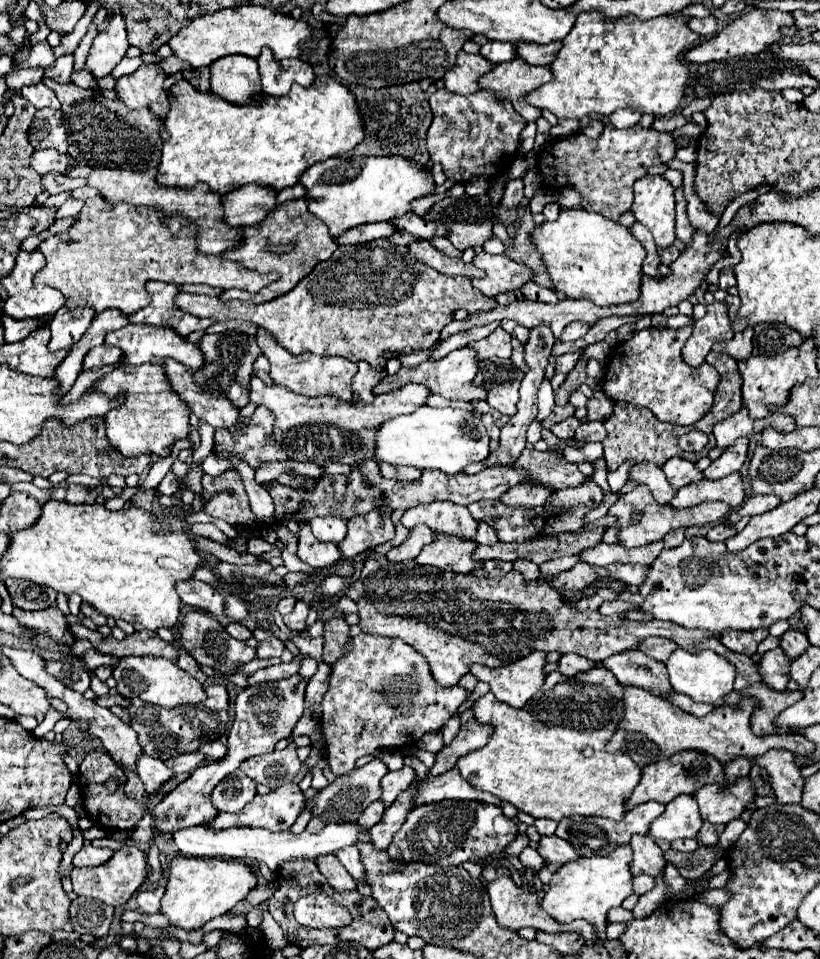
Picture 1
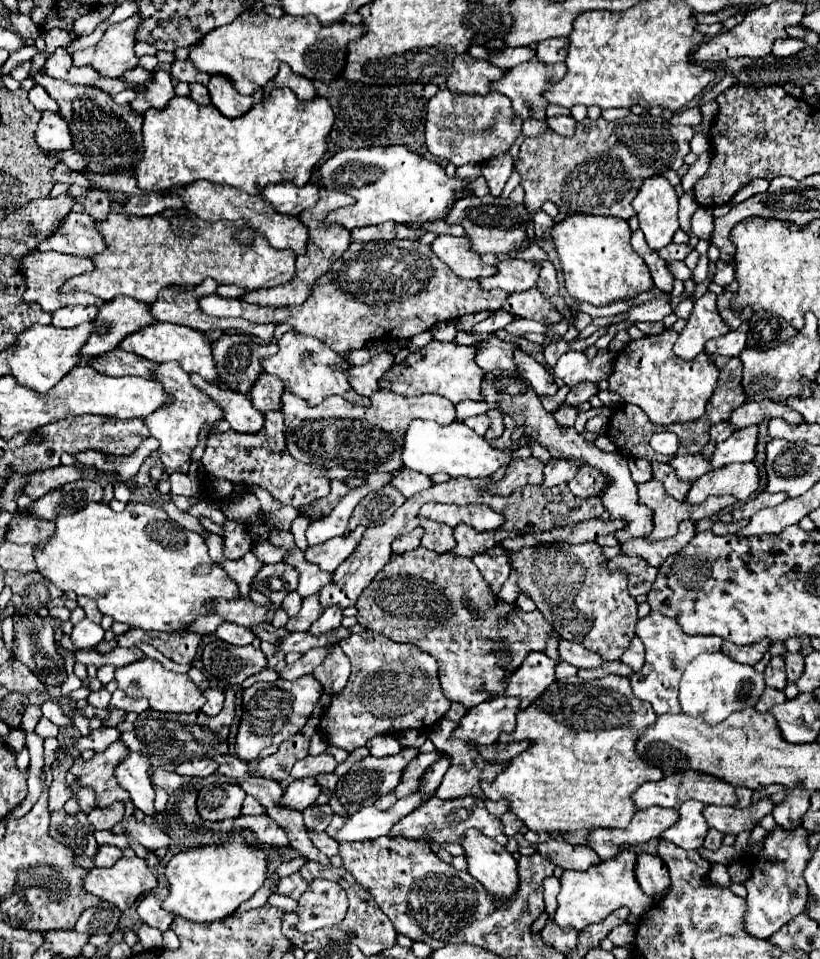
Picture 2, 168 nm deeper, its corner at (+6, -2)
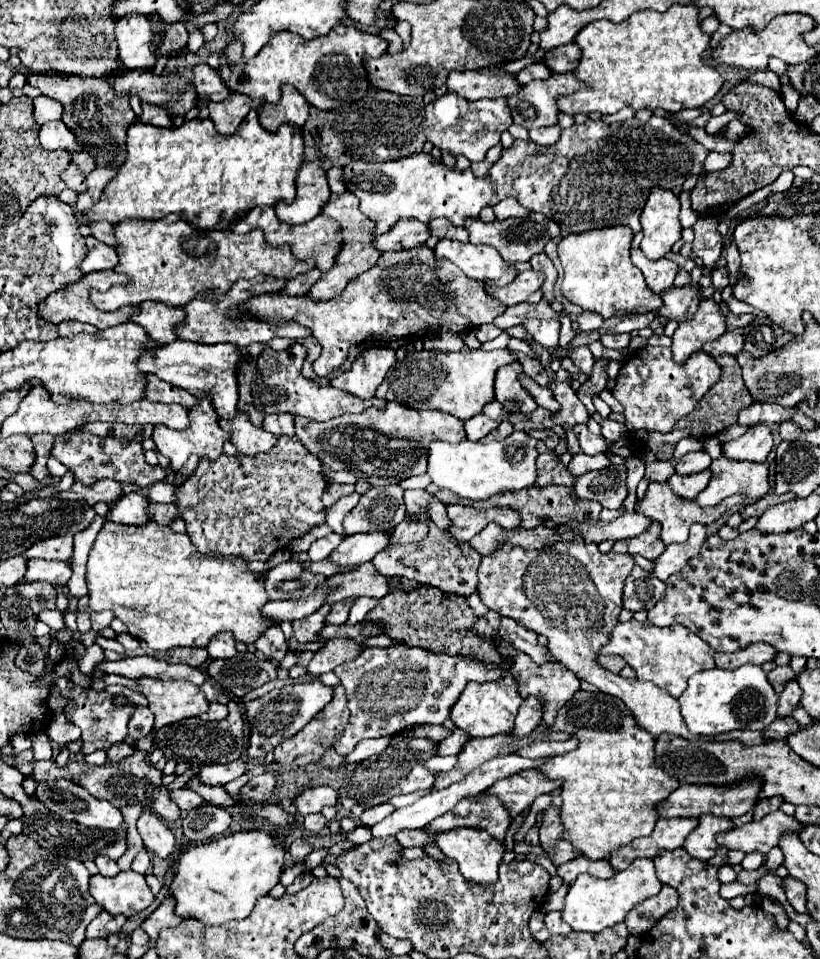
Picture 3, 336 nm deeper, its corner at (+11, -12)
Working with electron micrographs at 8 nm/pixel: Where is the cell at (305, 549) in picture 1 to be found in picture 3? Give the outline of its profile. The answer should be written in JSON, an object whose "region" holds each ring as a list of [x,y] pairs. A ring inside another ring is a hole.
{"region":[[[382,532],[368,534],[352,534],[342,540],[342,544],[328,556],[328,560],[340,568],[348,568],[350,572],[358,570],[358,566],[370,562],[378,552],[388,546],[388,536]]]}

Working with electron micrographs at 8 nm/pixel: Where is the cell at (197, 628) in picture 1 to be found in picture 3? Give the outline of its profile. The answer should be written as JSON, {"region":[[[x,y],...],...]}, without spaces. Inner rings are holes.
{"region":[[[236,654],[228,660],[210,660],[206,674],[224,690],[242,698],[246,692],[276,680],[276,664],[268,658],[260,660],[256,654]]]}

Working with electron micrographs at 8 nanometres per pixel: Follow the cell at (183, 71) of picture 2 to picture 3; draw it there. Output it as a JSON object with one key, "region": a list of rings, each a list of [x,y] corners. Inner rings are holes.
{"region":[[[196,64],[192,68],[190,82],[202,100],[206,100],[206,98],[208,100],[224,100],[230,94],[230,90],[224,86],[218,72],[214,68],[210,68],[208,64]]]}

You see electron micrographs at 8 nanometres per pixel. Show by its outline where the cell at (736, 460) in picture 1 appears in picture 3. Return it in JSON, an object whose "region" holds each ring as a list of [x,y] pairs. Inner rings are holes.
{"region":[[[762,424],[748,428],[748,432],[742,438],[722,444],[722,456],[730,460],[766,462],[770,450],[772,450],[772,430]]]}

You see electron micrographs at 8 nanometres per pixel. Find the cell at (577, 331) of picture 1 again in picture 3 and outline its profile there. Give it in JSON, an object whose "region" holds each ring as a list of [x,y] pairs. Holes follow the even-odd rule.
{"region":[[[584,312],[578,316],[578,326],[582,332],[592,332],[592,330],[598,330],[602,328],[602,322],[604,318],[600,314],[592,314],[592,312]]]}

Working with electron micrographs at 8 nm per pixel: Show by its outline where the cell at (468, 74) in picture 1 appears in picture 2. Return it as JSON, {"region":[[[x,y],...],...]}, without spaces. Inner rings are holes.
{"region":[[[461,54],[453,62],[453,72],[447,78],[447,88],[453,92],[487,94],[491,92],[489,84],[503,76],[505,76],[505,70],[493,66],[491,62],[471,58],[469,54]]]}

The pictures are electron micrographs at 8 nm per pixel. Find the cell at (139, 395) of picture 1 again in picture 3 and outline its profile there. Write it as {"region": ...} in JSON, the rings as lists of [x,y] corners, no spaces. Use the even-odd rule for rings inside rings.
{"region":[[[208,396],[198,398],[198,404],[188,410],[188,418],[190,418],[190,426],[184,430],[172,430],[172,428],[164,428],[164,424],[156,424],[154,432],[152,432],[152,440],[154,440],[156,448],[170,460],[172,472],[180,472],[180,468],[184,466],[184,462],[188,460],[190,454],[208,456],[210,460],[216,460],[222,454],[222,444],[230,438],[228,434],[224,438],[224,430],[218,426],[218,416],[214,412],[212,402],[208,400]]]}

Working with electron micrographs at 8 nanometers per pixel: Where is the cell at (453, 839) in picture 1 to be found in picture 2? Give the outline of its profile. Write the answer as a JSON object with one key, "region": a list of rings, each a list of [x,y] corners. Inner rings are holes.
{"region":[[[463,796],[463,798],[455,798],[455,800],[431,798],[425,806],[419,806],[413,814],[409,814],[409,818],[405,818],[405,822],[399,822],[397,826],[393,826],[391,834],[405,834],[407,838],[413,838],[413,840],[425,840],[425,842],[435,840],[437,844],[443,844],[443,842],[459,842],[461,834],[471,826],[479,828],[481,832],[487,832],[487,836],[497,840],[499,844],[503,844],[503,846],[507,844],[507,836],[503,832],[501,820],[495,816],[489,816],[483,800],[475,798],[475,796]]]}

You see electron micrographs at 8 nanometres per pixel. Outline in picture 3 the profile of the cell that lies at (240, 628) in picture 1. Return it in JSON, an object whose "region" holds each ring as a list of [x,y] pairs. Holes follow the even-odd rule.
{"region":[[[222,632],[220,636],[210,640],[208,654],[210,654],[210,658],[232,658],[238,654],[236,640],[232,640],[232,636],[228,636],[228,632]]]}

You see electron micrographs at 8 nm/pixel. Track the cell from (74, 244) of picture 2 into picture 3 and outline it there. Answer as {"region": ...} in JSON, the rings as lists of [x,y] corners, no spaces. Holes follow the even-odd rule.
{"region":[[[86,236],[84,238],[88,254],[84,258],[84,262],[80,264],[80,270],[84,274],[94,272],[94,270],[112,270],[118,264],[118,254],[112,246],[96,240],[94,236]]]}

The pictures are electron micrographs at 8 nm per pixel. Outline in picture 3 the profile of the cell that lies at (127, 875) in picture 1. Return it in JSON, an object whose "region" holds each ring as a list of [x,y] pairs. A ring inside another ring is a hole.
{"region":[[[128,870],[114,878],[104,878],[100,874],[90,878],[90,894],[106,912],[122,914],[126,918],[138,914],[152,904],[154,894],[148,888],[142,874]]]}

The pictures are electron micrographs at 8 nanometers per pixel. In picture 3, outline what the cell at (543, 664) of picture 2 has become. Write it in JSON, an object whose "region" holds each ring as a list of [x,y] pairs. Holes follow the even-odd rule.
{"region":[[[503,639],[498,643],[498,651],[502,655],[511,655],[514,659],[514,665],[511,669],[513,675],[516,676],[516,682],[520,684],[520,696],[536,696],[542,704],[542,720],[546,726],[550,726],[556,718],[556,712],[560,706],[564,706],[576,690],[580,690],[580,680],[576,678],[574,672],[568,672],[568,668],[564,668],[564,664],[560,662],[550,662],[546,666],[539,666],[532,661],[532,658],[524,652],[515,650],[510,644]]]}

